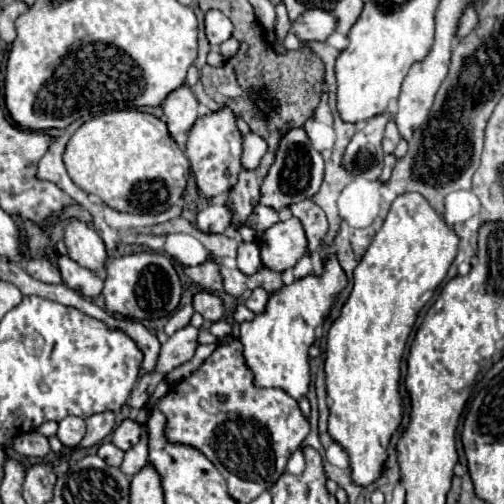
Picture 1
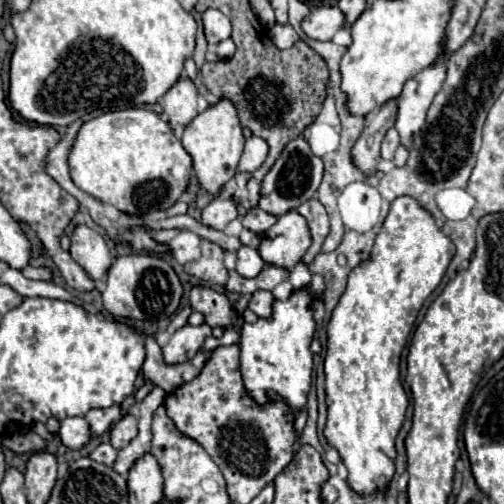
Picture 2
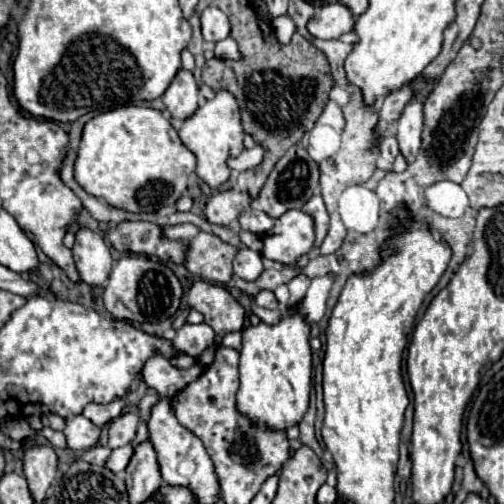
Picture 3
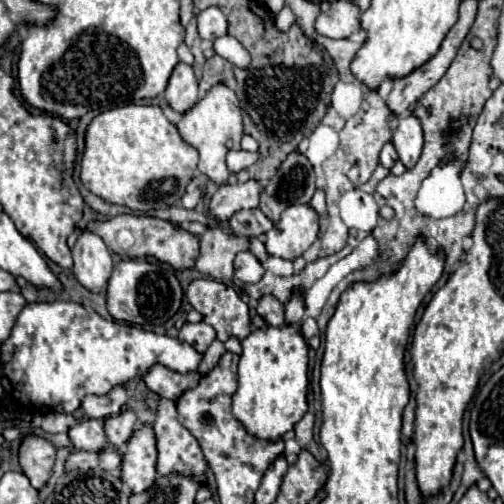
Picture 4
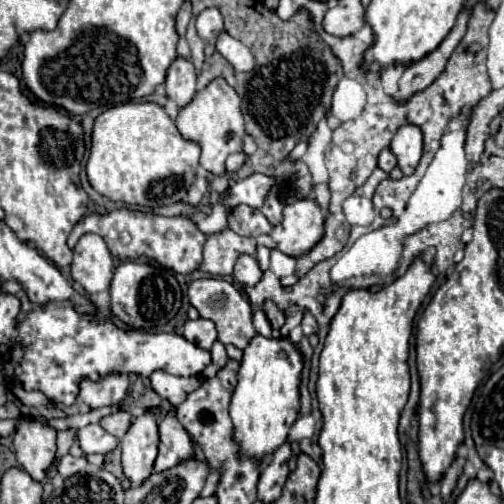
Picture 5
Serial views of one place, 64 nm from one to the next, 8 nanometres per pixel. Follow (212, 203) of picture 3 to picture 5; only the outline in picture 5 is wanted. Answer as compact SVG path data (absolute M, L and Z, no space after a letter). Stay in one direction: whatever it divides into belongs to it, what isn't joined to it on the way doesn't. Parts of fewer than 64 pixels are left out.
M252 174L244 180L238 180L234 186L226 190L224 204L228 210L232 210L236 204L248 204L252 208L260 208L274 182L276 176L266 176L266 174Z

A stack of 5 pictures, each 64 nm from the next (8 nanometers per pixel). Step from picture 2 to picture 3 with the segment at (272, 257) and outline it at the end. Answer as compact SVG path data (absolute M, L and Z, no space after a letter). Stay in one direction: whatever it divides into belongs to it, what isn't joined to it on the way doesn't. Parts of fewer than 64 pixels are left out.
M304 210L284 212L272 230L264 234L262 256L294 266L314 246L314 220Z

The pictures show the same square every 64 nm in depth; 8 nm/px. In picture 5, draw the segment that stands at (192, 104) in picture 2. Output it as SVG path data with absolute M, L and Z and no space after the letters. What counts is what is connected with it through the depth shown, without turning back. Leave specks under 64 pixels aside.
M176 58L166 74L166 94L182 108L196 94L196 70L188 58Z

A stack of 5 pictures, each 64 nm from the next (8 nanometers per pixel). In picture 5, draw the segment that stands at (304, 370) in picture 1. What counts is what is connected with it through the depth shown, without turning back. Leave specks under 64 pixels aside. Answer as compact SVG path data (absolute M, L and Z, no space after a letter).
M256 336L252 344L244 348L238 384L230 404L234 442L240 446L242 456L262 464L266 456L274 454L288 440L290 426L300 414L300 372L302 356L298 346L292 346L288 340Z

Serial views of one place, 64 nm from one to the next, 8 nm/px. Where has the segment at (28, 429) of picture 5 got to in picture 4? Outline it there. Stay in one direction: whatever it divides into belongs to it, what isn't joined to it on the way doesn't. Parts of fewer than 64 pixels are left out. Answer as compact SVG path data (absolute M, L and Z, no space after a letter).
M24 434L20 438L18 460L22 472L28 476L34 488L40 490L46 484L46 480L52 476L54 456L56 456L56 448L48 438L38 434Z

